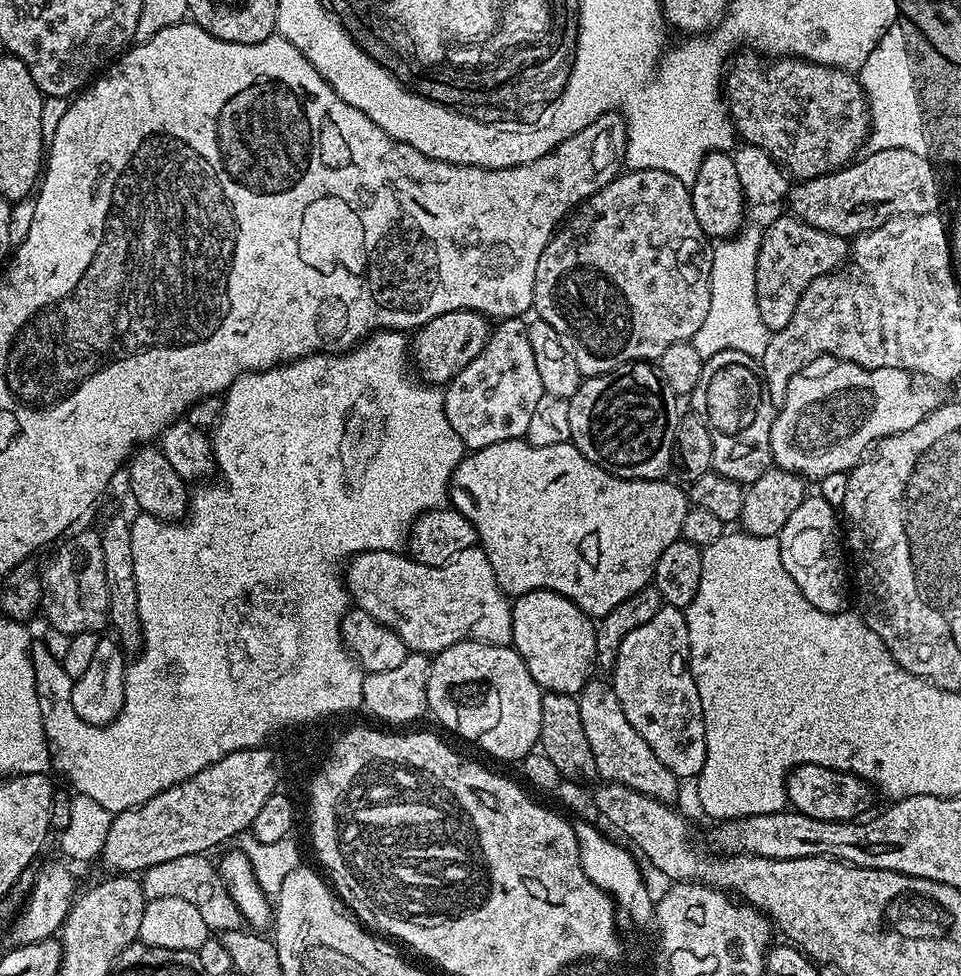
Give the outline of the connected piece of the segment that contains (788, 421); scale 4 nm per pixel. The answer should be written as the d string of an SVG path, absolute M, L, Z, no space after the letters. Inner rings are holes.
M836 356L814 358L794 378L790 378L784 405L777 411L770 430L770 446L775 467L797 472L805 478L819 478L835 472L848 472L861 463L887 436L918 426L922 418L939 408L942 397L927 383L914 378L913 373L901 368L863 368Z

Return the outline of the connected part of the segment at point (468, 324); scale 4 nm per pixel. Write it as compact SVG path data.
M450 310L446 314L438 314L438 318L415 329L410 340L411 363L412 360L416 363L417 370L421 372L419 375L427 383L437 386L447 385L448 381L453 380L462 369L470 366L470 362L474 362L474 358L482 354L489 335L489 317L481 312Z

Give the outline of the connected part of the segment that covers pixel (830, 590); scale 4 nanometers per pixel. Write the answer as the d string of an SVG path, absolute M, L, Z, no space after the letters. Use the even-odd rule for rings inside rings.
M819 494L805 495L802 506L798 506L798 510L790 514L786 526L782 526L778 539L782 566L786 566L786 574L794 578L806 602L810 602L810 606L818 606L818 610L823 612L845 611L849 607L850 572L844 569L846 548L842 543L842 524L837 509Z

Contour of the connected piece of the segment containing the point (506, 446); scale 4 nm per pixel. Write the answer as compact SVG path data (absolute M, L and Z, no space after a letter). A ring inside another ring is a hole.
M527 439L503 440L494 446L486 446L469 451L454 470L452 482L448 485L451 507L457 508L462 515L470 518L478 537L479 547L484 549L486 558L490 558L490 566L494 566L494 574L498 578L498 586L509 598L525 596L528 592L546 590L565 596L570 602L579 606L589 618L599 618L610 614L614 606L626 602L630 594L638 594L638 590L649 587L656 574L656 563L662 558L662 550L670 546L670 542L681 539L682 522L686 518L690 501L683 487L668 484L662 480L623 480L604 468L599 468L590 458L583 456L575 444L569 442L558 446L530 446Z

